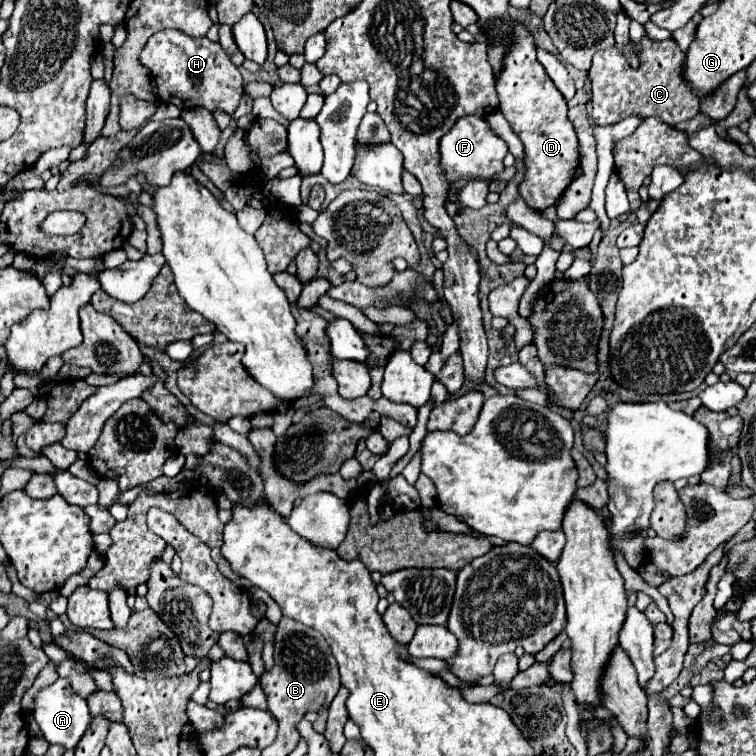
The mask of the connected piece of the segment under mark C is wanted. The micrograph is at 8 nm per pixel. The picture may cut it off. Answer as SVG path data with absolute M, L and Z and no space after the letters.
M643 37L641 41L629 41L629 49L633 49L639 57L639 67L633 69L623 55L623 47L609 47L605 51L597 51L593 55L593 67L589 69L593 81L593 119L597 125L613 125L631 115L647 119L657 117L669 125L677 125L681 121L689 121L699 113L699 101L689 85L683 83L681 69L685 53L673 39L653 41L651 37Z

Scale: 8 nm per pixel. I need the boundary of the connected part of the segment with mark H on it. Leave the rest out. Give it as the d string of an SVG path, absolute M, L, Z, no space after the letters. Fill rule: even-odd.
M163 29L163 31L151 35L151 39L147 41L139 59L155 77L157 95L163 103L169 103L169 97L177 97L183 101L183 105L203 105L209 111L221 109L229 115L235 113L239 99L243 95L243 77L241 77L239 69L227 57L227 53L221 49L219 43L213 43L207 37L189 37L185 31L179 31L179 29Z

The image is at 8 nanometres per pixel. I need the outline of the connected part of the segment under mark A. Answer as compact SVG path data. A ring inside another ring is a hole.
M57 679L53 685L45 687L37 697L35 697L35 709L33 709L33 717L43 733L43 737L49 743L61 745L65 749L73 749L79 739L83 737L83 733L87 731L89 723L91 723L91 713L87 707L87 701L83 697L79 697L67 679Z

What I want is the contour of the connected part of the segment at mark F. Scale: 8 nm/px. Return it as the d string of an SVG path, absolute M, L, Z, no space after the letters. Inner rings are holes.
M465 115L441 137L439 141L439 165L449 185L471 177L473 181L491 181L495 173L505 169L503 159L507 155L507 143L491 129L485 117Z

